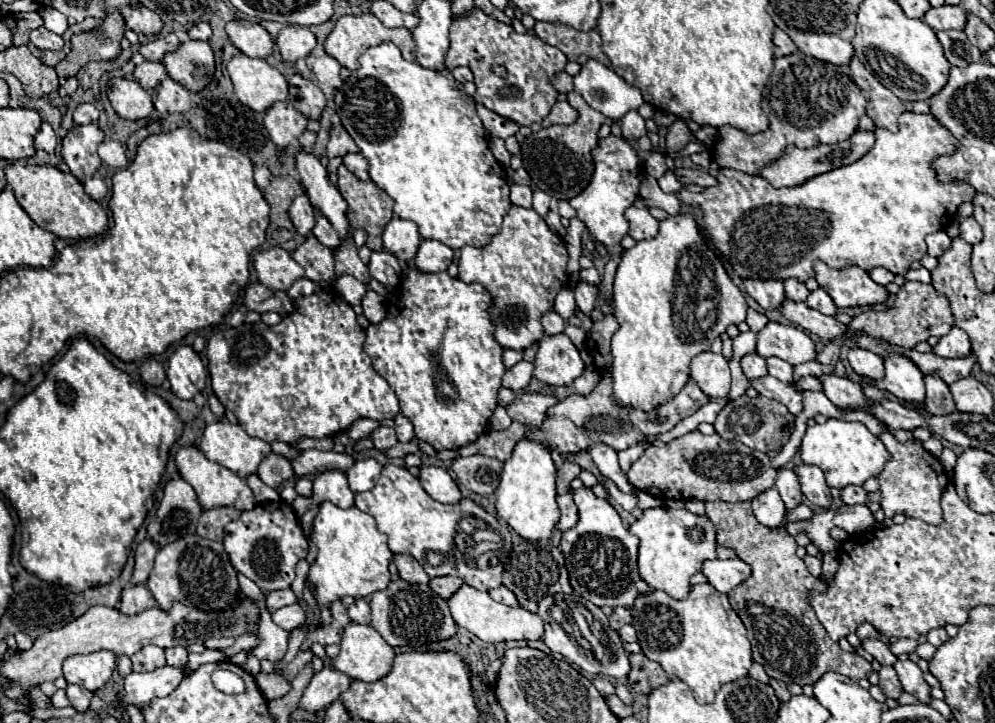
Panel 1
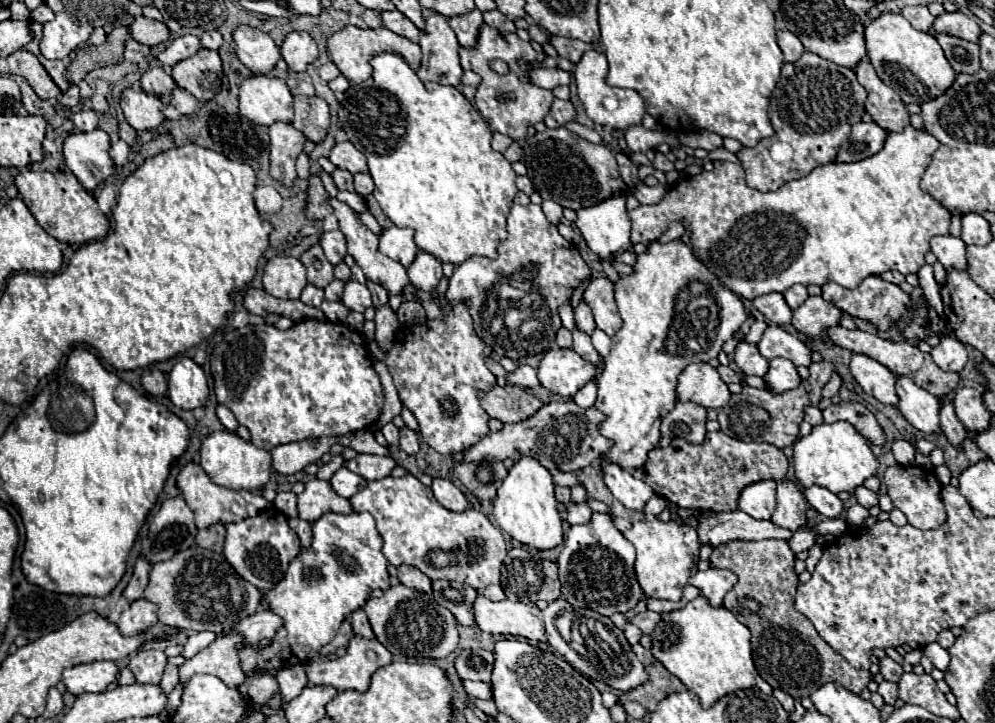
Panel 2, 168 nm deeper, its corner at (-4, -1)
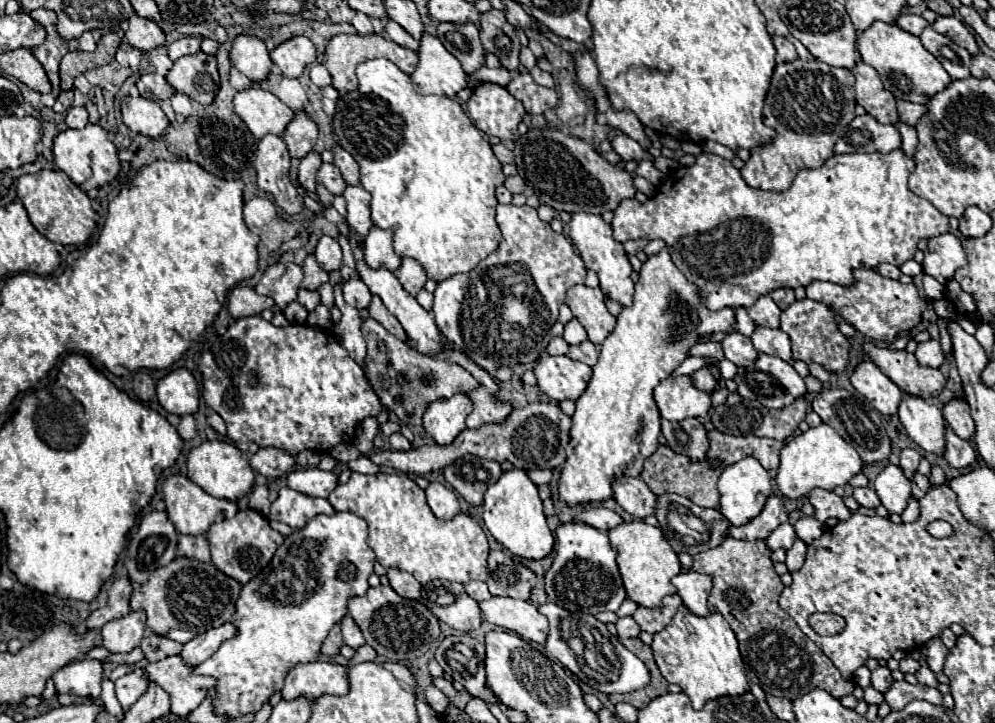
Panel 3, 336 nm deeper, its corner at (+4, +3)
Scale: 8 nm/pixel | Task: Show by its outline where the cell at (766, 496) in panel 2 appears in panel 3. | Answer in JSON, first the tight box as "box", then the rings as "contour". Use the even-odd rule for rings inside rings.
{"box":[718,457,772,525],"contour":[[[744,457],[742,461],[726,467],[718,479],[718,491],[720,491],[720,513],[732,523],[732,525],[744,525],[746,521],[754,519],[768,495],[772,493],[772,483],[770,483],[770,473],[754,459],[754,457]]]}

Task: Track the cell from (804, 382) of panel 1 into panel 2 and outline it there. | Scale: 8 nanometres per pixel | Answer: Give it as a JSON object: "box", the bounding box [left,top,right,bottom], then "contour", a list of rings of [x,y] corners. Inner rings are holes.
{"box":[822,373,842,399],"contour":[[[834,373],[834,375],[830,377],[830,381],[824,385],[824,389],[822,389],[822,395],[824,395],[826,399],[830,399],[830,397],[838,395],[838,389],[840,389],[840,385],[842,385],[842,379],[840,379],[840,375],[838,375],[838,373]]]}

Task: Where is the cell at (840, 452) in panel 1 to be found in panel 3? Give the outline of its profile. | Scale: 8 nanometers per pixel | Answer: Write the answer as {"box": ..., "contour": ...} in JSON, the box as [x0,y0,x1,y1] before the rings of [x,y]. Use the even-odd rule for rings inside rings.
{"box":[776,423,862,499],"contour":[[[822,423],[814,429],[808,429],[806,433],[800,433],[792,437],[780,453],[780,467],[776,473],[776,483],[784,497],[798,499],[806,497],[814,487],[834,491],[836,487],[848,485],[848,481],[862,471],[862,459],[858,451],[848,445],[834,427]]]}

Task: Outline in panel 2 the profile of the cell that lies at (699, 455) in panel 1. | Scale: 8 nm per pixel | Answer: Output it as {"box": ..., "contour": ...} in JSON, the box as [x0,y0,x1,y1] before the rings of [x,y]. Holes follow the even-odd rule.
{"box":[634,431,788,511],"contour":[[[722,431],[708,433],[702,445],[692,445],[684,439],[672,439],[668,447],[656,447],[648,455],[648,463],[634,471],[634,477],[648,483],[656,495],[680,505],[710,511],[734,511],[740,491],[756,481],[782,481],[788,471],[788,459],[782,449],[770,443],[744,443]]]}

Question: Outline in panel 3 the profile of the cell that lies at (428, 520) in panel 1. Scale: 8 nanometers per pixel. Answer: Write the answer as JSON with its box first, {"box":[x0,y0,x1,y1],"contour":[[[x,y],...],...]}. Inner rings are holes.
{"box":[328,473,488,583],"contour":[[[352,473],[350,481],[338,485],[330,493],[328,501],[336,511],[352,511],[368,523],[368,545],[376,553],[376,561],[390,569],[400,567],[412,573],[420,583],[428,583],[428,557],[460,557],[458,563],[446,561],[434,567],[434,575],[452,579],[458,583],[486,581],[488,569],[488,537],[484,529],[466,513],[458,513],[454,519],[438,519],[426,503],[424,491],[406,473],[378,473],[362,475]]]}

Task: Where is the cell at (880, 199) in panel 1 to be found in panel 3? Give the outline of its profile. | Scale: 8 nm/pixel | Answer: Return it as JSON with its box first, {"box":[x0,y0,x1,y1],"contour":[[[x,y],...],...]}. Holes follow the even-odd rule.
{"box":[612,149,948,309],"contour":[[[896,149],[892,153],[850,153],[850,155],[834,155],[830,159],[824,161],[824,165],[816,167],[816,169],[802,169],[792,187],[786,191],[764,191],[764,189],[754,189],[748,187],[742,177],[740,171],[732,167],[730,161],[712,155],[712,153],[702,153],[698,155],[696,163],[692,167],[684,167],[680,171],[676,171],[674,175],[666,177],[664,183],[658,187],[658,195],[650,197],[646,203],[640,203],[636,199],[624,199],[618,209],[614,211],[614,219],[612,219],[612,229],[614,229],[614,239],[624,243],[628,239],[638,239],[638,237],[646,237],[646,239],[664,239],[666,247],[672,255],[674,265],[690,279],[694,281],[700,289],[702,289],[702,299],[706,303],[706,307],[710,309],[722,309],[722,307],[750,307],[754,305],[754,301],[760,295],[772,293],[778,287],[792,287],[796,289],[798,285],[808,285],[810,281],[830,281],[836,285],[850,285],[852,283],[852,271],[858,267],[864,269],[876,269],[880,263],[892,263],[896,267],[900,267],[902,263],[906,263],[908,259],[914,257],[916,253],[916,245],[920,239],[930,239],[936,235],[942,235],[948,231],[948,217],[942,215],[934,205],[930,205],[926,199],[916,197],[912,191],[908,191],[906,183],[908,183],[908,175],[914,171],[914,157],[908,157],[902,149]]]}

